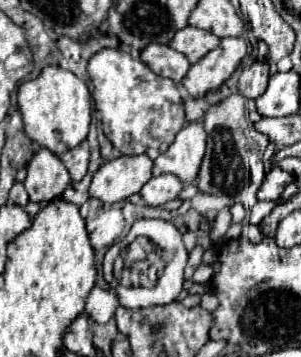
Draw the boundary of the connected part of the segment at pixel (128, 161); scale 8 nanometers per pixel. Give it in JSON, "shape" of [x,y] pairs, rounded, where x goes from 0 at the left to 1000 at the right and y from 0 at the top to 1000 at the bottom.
{"shape":[[[485,431],[359,448],[312,487],[299,549],[359,571],[412,566],[505,499],[505,465],[512,454]]]}

